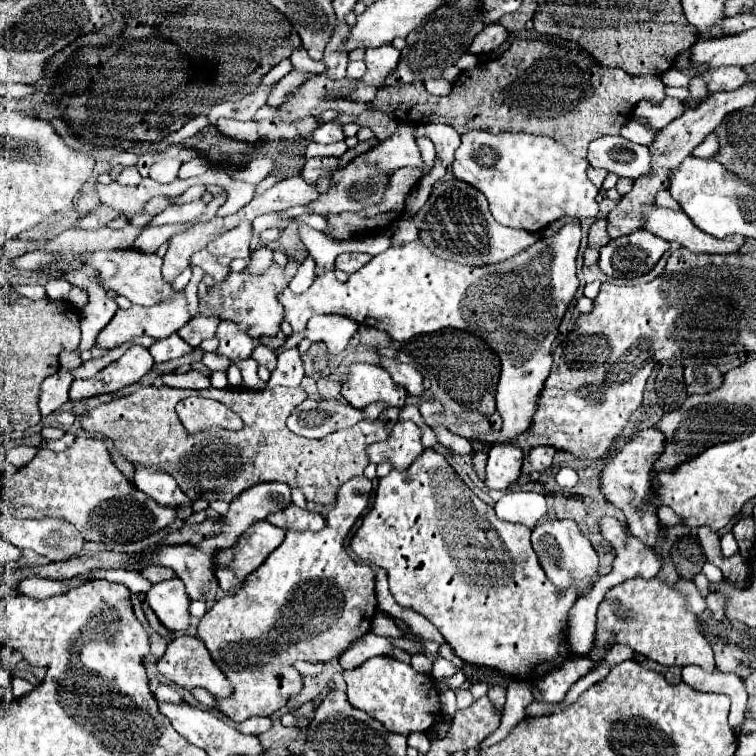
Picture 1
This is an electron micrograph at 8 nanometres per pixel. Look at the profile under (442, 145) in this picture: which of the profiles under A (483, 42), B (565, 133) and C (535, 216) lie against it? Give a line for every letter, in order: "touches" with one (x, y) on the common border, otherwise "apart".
A: apart
B: touches (441, 123)
C: touches (455, 150)

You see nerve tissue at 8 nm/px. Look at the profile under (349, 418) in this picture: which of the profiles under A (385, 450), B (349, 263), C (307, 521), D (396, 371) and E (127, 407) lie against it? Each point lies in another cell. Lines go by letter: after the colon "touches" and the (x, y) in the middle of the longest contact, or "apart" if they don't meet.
A: apart
B: apart
C: apart
D: apart
E: touches (313, 438)

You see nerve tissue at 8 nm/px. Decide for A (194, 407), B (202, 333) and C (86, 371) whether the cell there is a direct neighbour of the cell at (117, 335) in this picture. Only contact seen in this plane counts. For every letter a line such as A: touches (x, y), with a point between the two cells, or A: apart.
A: apart
B: touches (183, 325)
C: touches (119, 347)

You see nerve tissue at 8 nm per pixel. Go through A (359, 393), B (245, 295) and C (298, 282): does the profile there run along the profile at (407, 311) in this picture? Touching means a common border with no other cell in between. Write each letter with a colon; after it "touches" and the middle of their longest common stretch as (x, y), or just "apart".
A: apart
B: touches (280, 302)
C: touches (302, 292)

